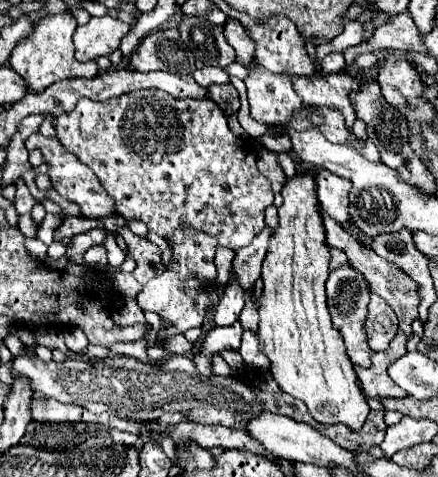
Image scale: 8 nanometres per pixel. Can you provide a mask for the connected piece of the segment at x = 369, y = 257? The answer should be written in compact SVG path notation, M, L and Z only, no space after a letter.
M325 213L325 231L327 231L327 239L325 243L329 247L337 247L341 251L347 253L351 267L355 267L357 271L361 271L365 275L365 279L369 281L369 287L373 293L377 293L379 297L383 297L389 307L397 313L399 319L399 329L409 337L411 335L411 323L417 319L417 307L421 303L419 297L419 283L413 283L413 277L407 275L403 269L399 269L399 265L379 257L375 251L371 251L369 247L363 247L357 239L353 239L341 225L337 225L337 221L333 221L327 213Z

